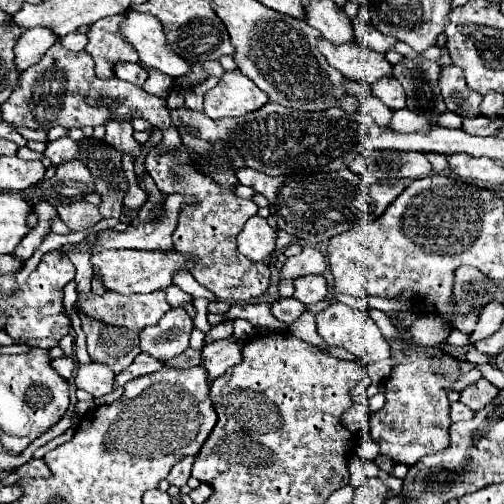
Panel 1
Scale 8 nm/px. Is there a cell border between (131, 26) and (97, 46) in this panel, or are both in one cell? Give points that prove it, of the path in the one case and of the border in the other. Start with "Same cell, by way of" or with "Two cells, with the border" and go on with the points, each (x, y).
Two cells, with the border (124, 14), (124, 19), (119, 24), (120, 33), (122, 39), (136, 51), (139, 60)

